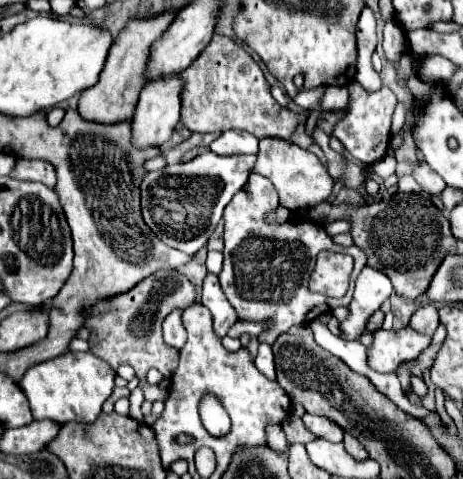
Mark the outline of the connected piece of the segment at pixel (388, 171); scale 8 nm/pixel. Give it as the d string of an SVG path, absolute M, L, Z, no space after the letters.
M385 156L385 159L381 161L375 161L373 165L365 167L367 171L373 171L375 175L381 175L381 177L389 177L395 173L397 161L395 157Z

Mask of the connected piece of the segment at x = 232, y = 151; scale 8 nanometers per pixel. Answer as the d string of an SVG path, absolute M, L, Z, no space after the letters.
M227 131L221 133L221 137L217 137L211 143L211 151L217 155L239 155L239 153L257 153L257 143L259 139L253 137L247 131Z

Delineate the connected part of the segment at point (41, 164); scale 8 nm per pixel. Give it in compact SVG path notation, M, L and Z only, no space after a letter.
M17 159L17 165L15 165L11 177L21 179L21 181L39 181L51 189L57 183L55 167L43 159Z

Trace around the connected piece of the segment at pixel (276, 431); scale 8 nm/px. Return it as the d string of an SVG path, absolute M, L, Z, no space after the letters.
M269 425L267 427L267 437L269 437L269 447L273 451L279 451L279 453L287 453L289 451L287 439L285 439L285 433L283 433L281 425Z

